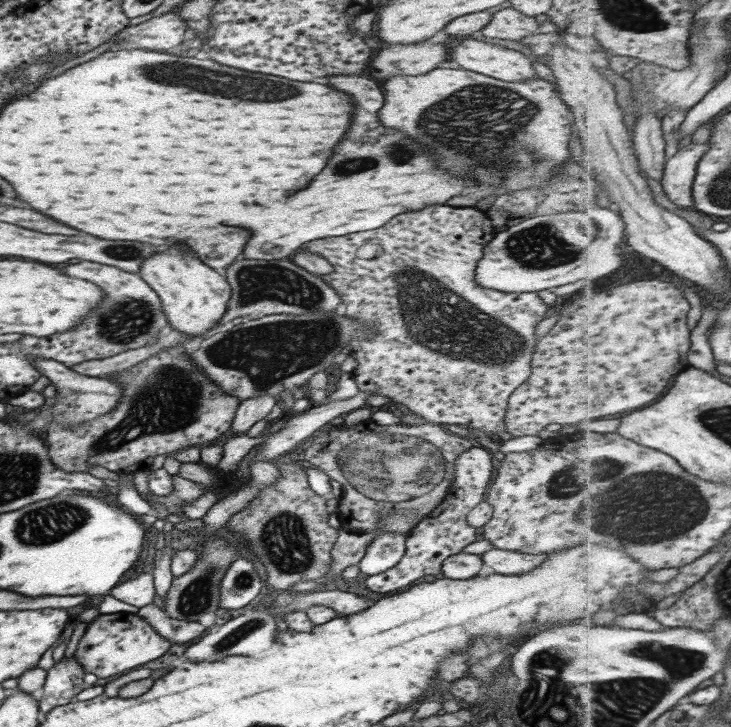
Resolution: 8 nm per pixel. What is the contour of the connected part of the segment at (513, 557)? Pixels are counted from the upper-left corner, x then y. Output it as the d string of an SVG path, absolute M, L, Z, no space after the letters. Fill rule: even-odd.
M491 548L480 554L482 564L489 566L495 574L523 574L539 566L547 554L520 554Z

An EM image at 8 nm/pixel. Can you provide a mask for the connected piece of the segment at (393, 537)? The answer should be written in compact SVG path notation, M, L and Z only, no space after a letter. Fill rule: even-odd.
M391 530L377 533L376 537L369 541L369 546L365 548L365 553L356 564L358 570L371 576L395 566L404 555L406 535L407 533Z

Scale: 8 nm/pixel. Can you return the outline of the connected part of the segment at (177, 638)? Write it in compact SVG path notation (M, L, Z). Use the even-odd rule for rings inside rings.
M153 603L139 608L136 614L145 619L161 638L170 640L171 643L185 644L197 638L204 630L204 627L197 621L167 618L162 609Z

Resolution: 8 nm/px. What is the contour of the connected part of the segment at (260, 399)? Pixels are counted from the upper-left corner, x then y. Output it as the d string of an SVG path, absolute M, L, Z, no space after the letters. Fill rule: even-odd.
M252 396L249 400L243 400L237 406L235 416L231 421L229 430L231 432L241 432L245 434L257 420L265 418L276 404L273 396Z

